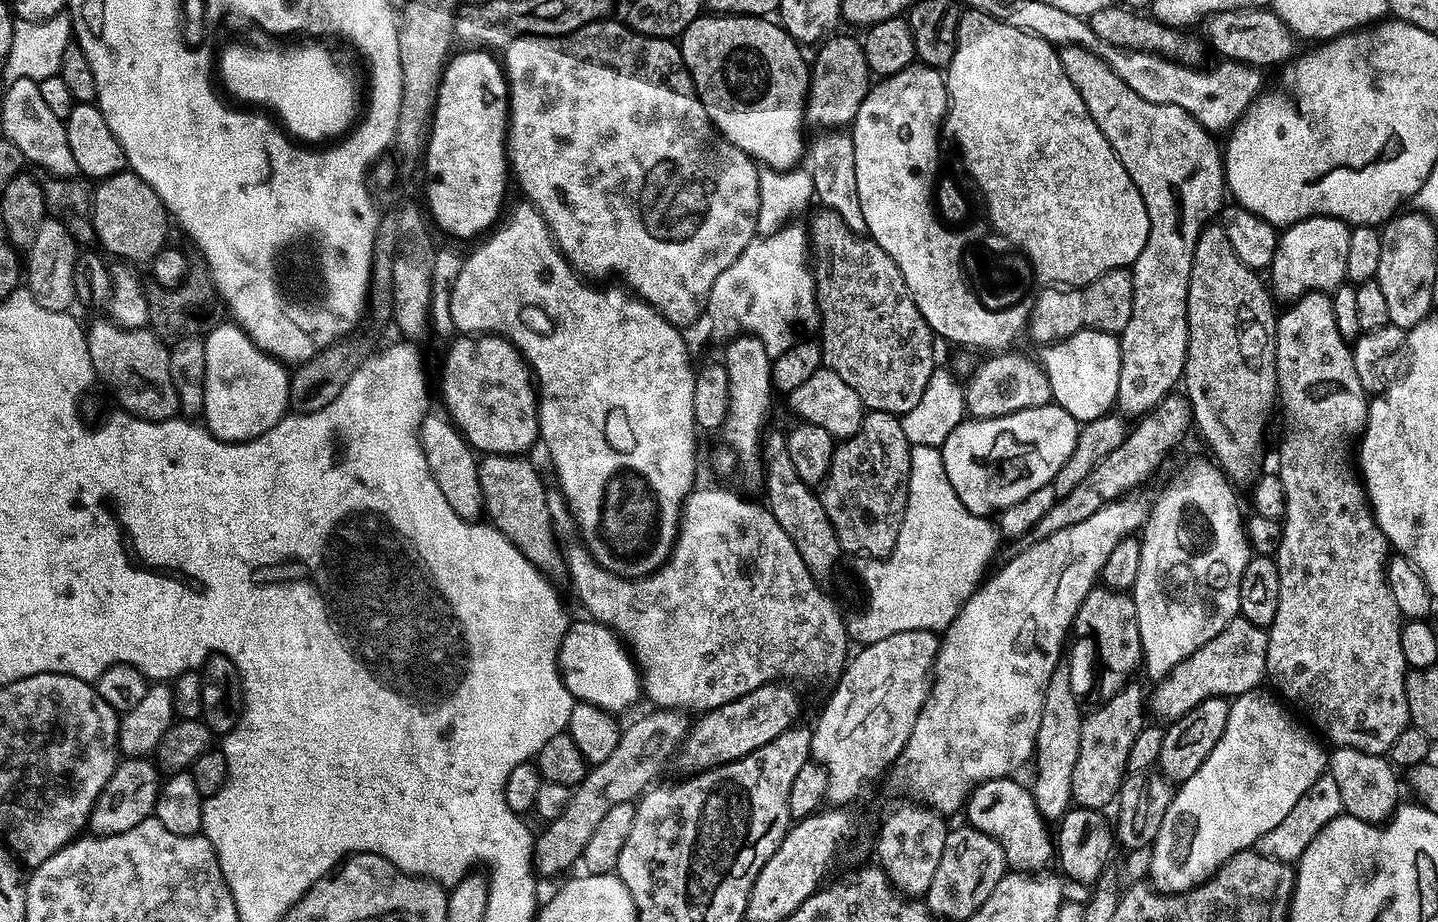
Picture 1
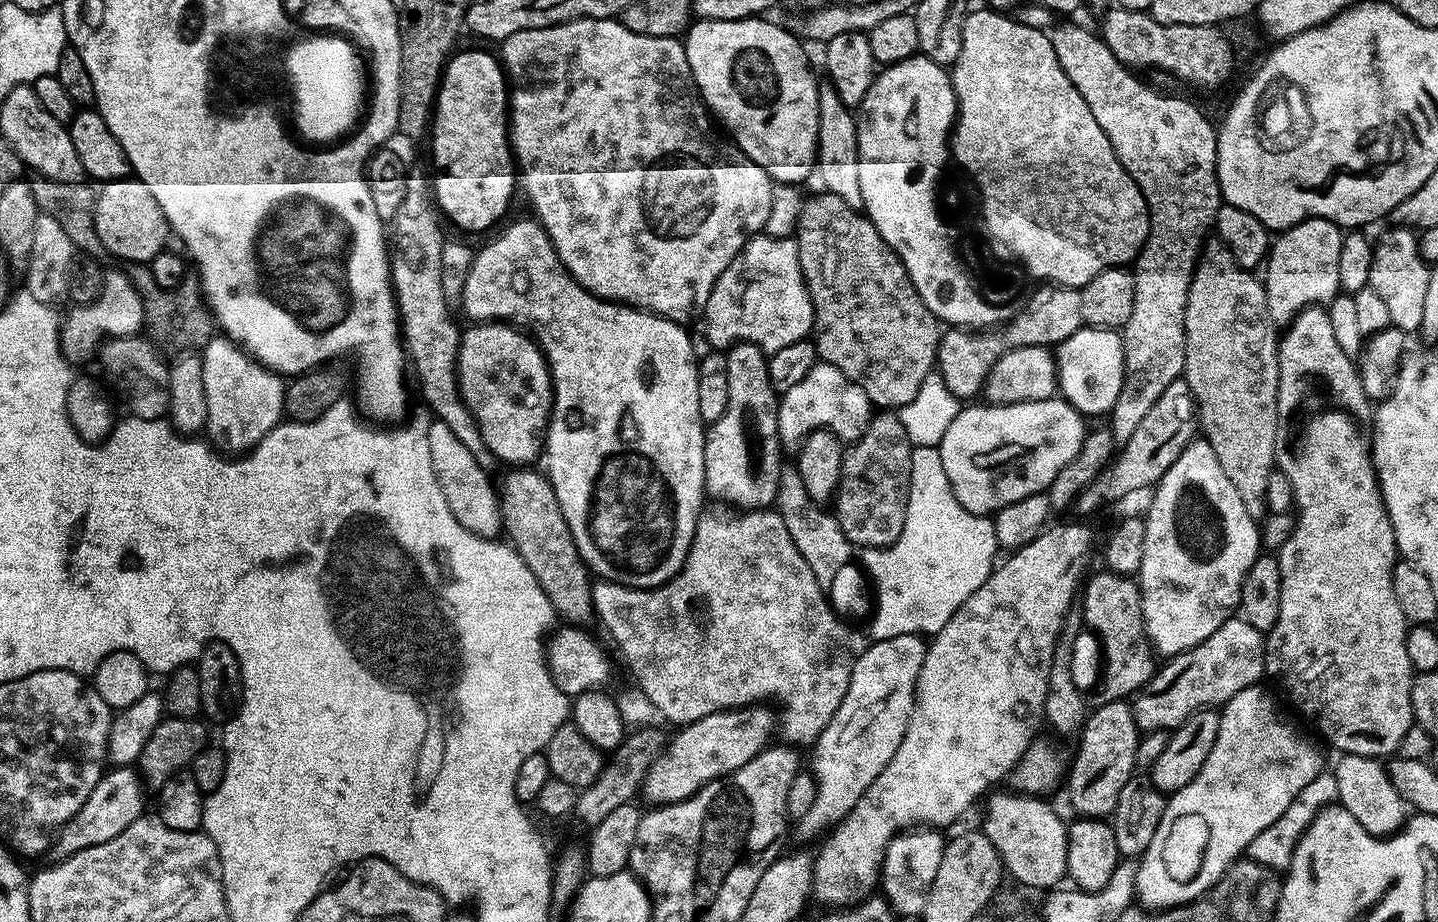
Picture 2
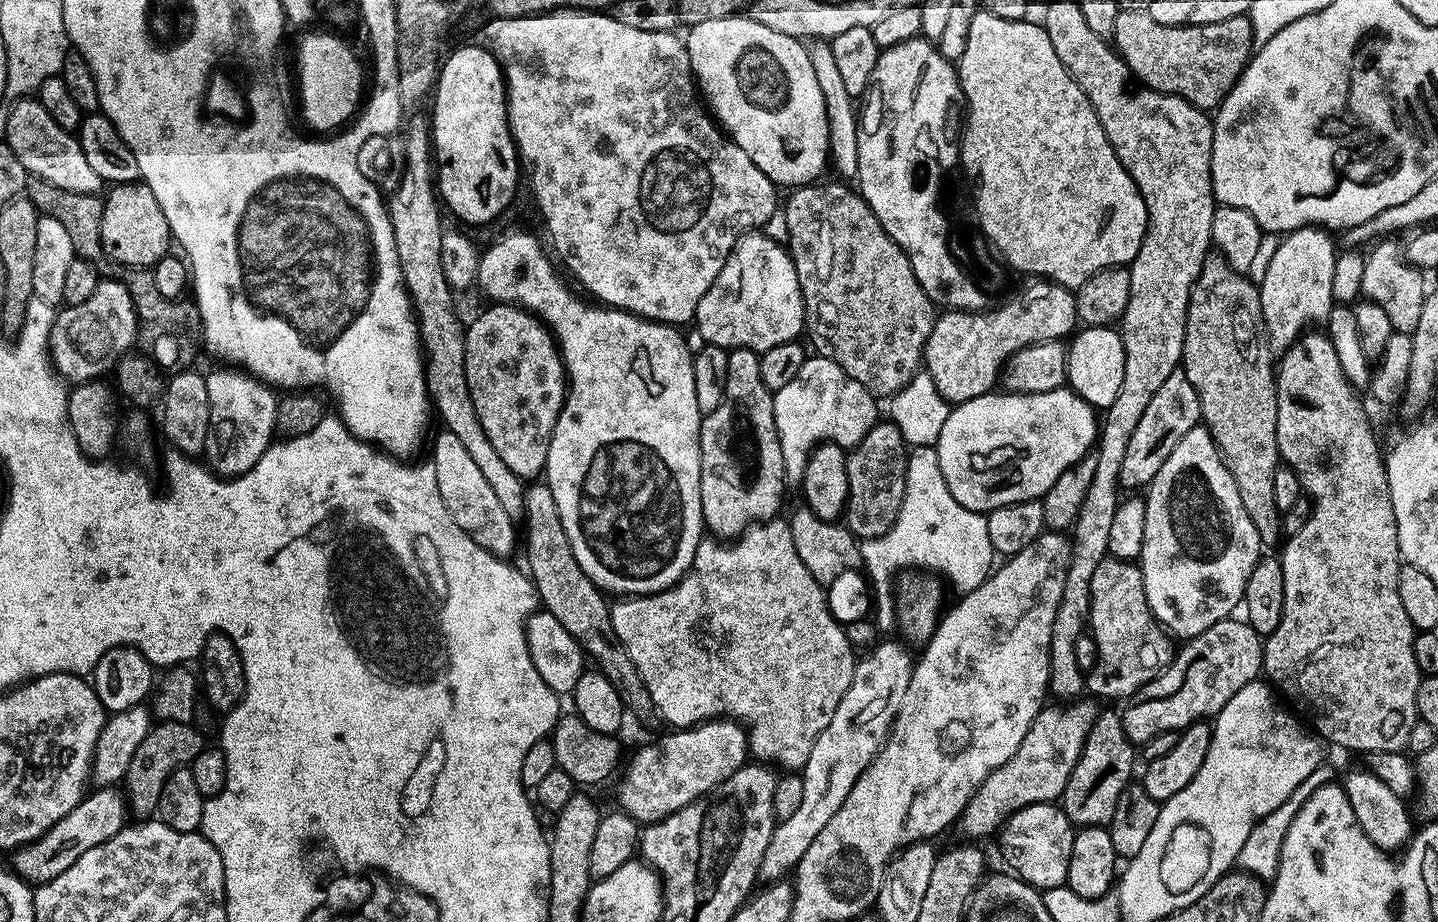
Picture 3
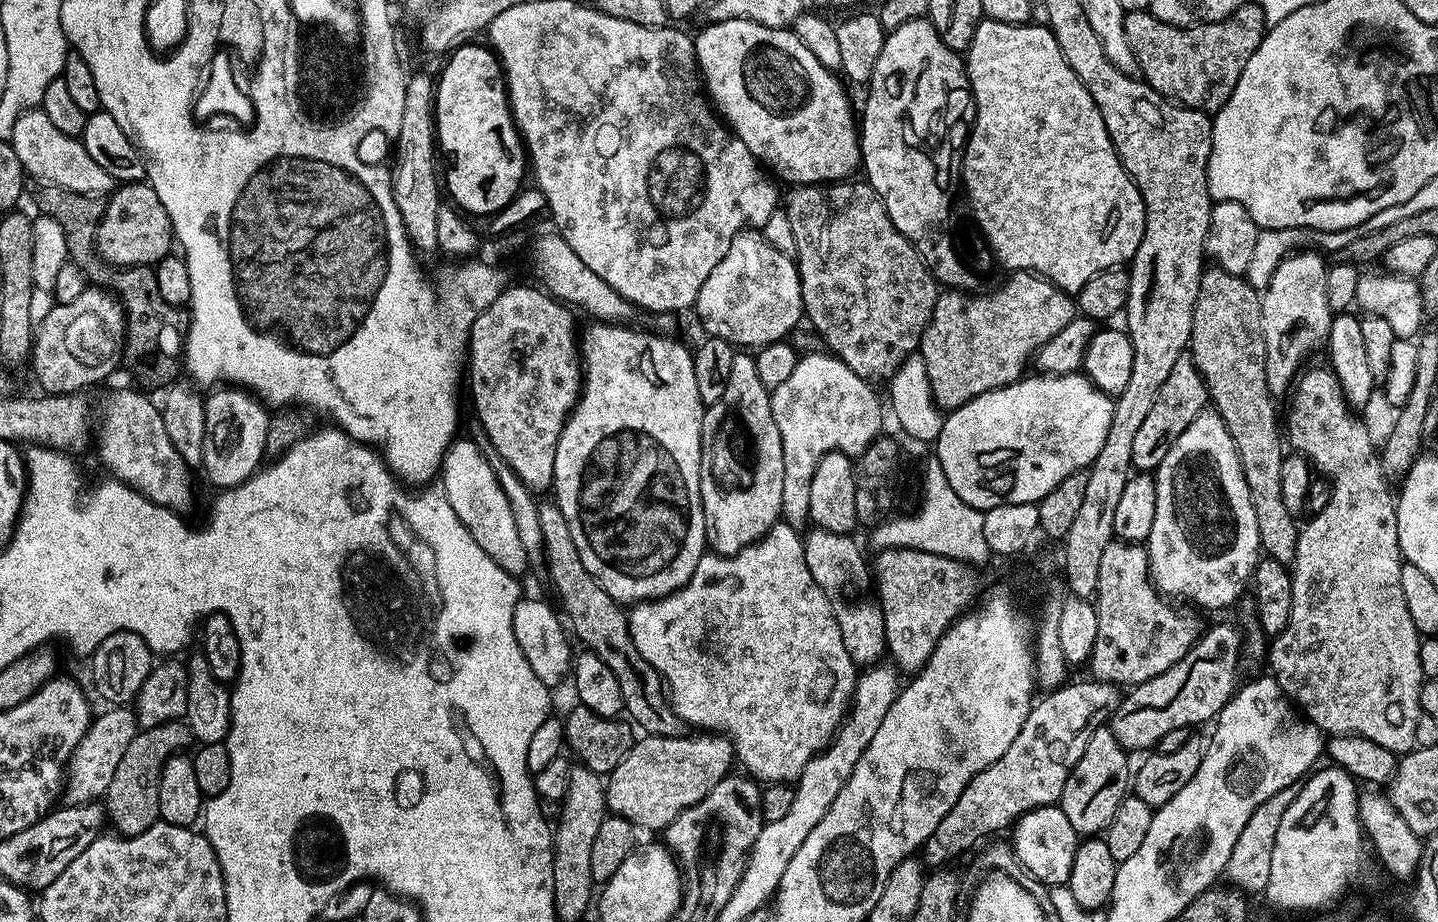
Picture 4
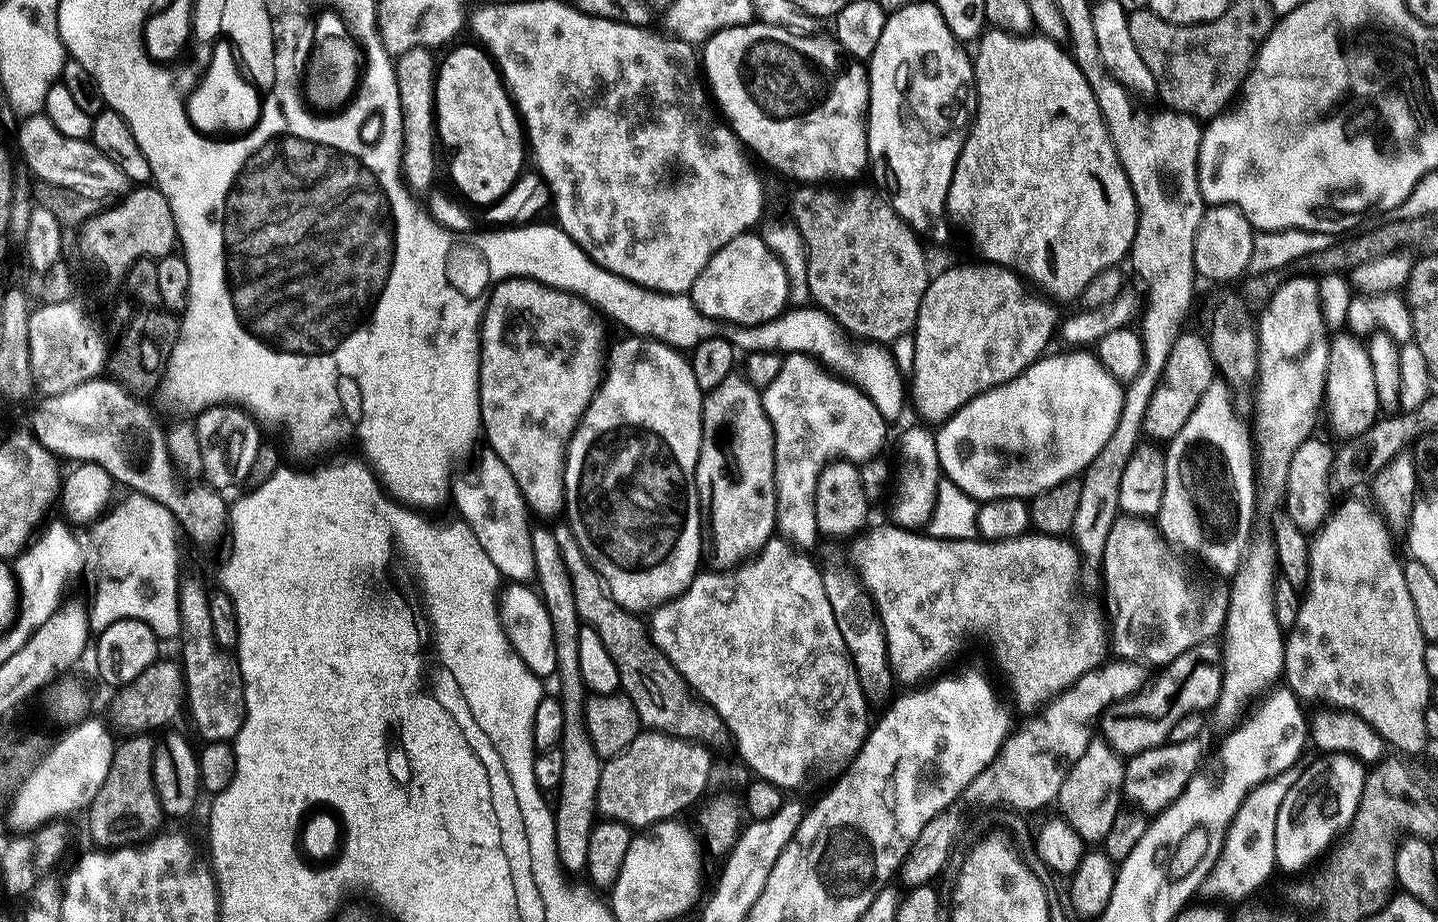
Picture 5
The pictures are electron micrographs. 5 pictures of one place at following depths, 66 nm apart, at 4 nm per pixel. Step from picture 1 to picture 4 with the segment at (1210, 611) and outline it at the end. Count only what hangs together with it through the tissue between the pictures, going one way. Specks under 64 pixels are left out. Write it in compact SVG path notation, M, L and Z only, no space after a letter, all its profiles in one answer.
M1205 410L1178 434L1178 442L1162 458L1162 462L1154 469L1156 477L1156 505L1154 506L1154 526L1150 526L1150 534L1146 541L1148 550L1148 568L1152 573L1152 582L1165 597L1181 596L1184 600L1193 600L1196 604L1201 604L1204 608L1228 608L1240 595L1245 595L1249 587L1252 572L1256 569L1256 561L1261 559L1262 549L1258 538L1258 518L1254 518L1254 506L1250 498L1250 490L1246 486L1244 471L1240 465L1240 451L1236 449L1234 438L1226 430L1222 418L1215 410Z

